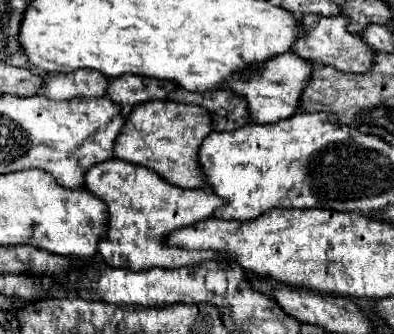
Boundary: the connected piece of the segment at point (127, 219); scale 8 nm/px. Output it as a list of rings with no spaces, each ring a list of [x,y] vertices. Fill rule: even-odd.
[[[119,158],[95,164],[87,172],[85,182],[87,188],[109,208],[109,230],[107,238],[99,242],[99,252],[111,268],[131,268],[133,272],[139,272],[155,266],[183,268],[215,258],[227,258],[225,254],[211,250],[187,250],[167,244],[167,236],[171,232],[215,218],[215,212],[225,206],[225,200],[221,200],[211,188],[185,190],[167,184],[167,180],[163,180],[157,172],[151,172],[151,168],[135,166]]]

